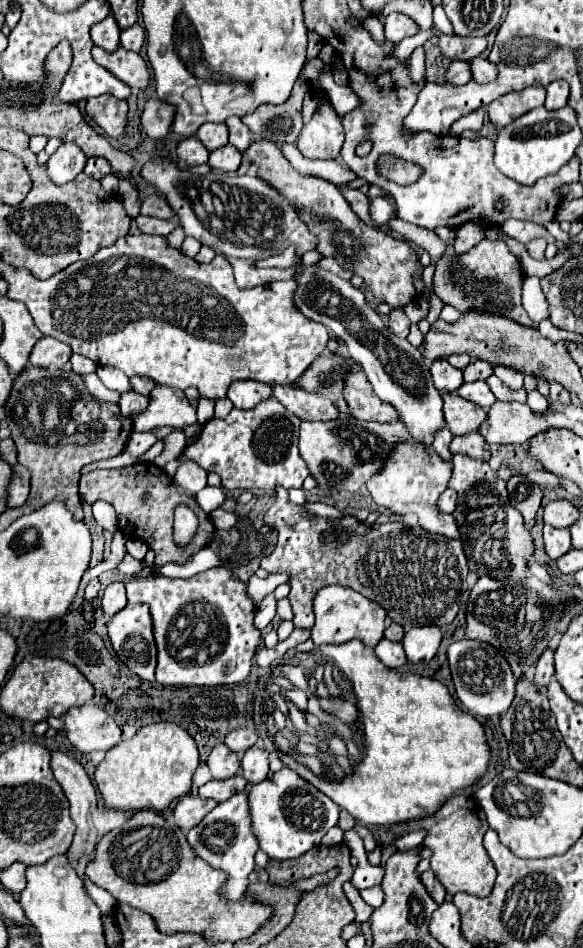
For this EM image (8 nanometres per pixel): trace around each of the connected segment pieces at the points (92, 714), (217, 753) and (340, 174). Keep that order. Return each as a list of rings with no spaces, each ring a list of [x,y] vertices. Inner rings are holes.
[[[95,703],[71,707],[65,713],[65,733],[71,745],[81,753],[109,751],[121,741],[121,727]]]
[[[223,743],[217,745],[211,751],[211,755],[207,759],[207,765],[211,769],[213,779],[229,779],[229,777],[239,773],[239,757],[237,757],[237,753],[229,751]]]
[[[281,145],[283,149],[283,155],[289,159],[289,163],[305,173],[305,175],[317,175],[317,177],[323,177],[335,185],[341,185],[341,183],[347,183],[347,181],[355,181],[357,175],[353,175],[353,171],[349,171],[347,167],[343,167],[341,163],[337,161],[323,161],[323,159],[307,159],[301,155],[301,151],[295,147],[295,145]]]

